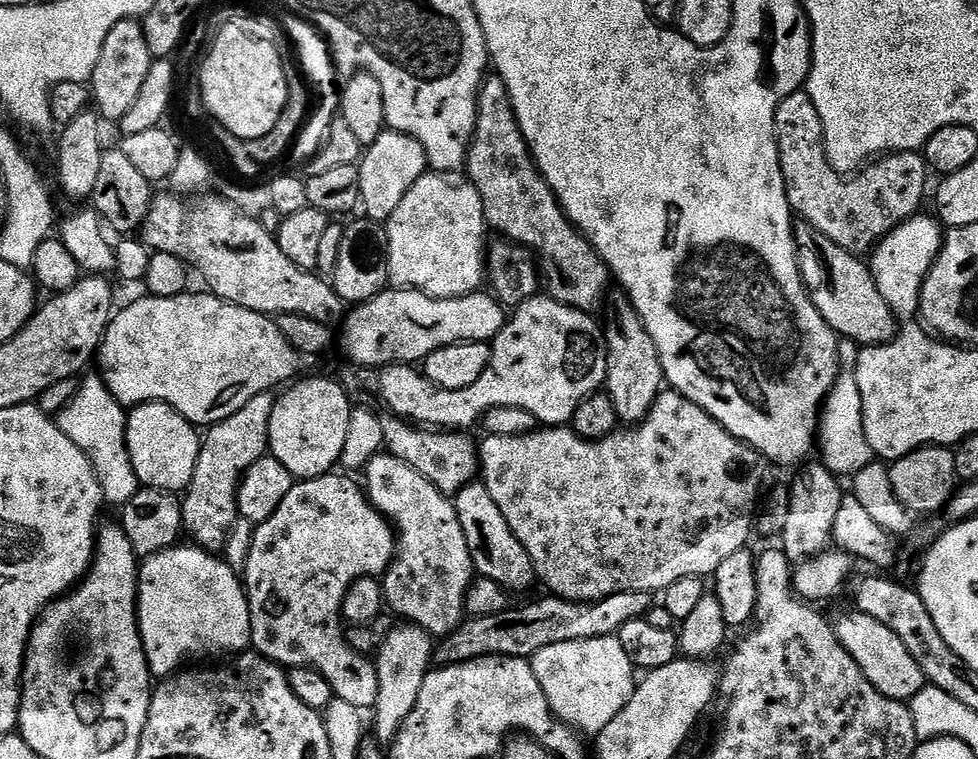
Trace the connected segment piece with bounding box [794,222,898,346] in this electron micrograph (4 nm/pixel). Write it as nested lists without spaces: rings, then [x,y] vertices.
[[[803,222],[794,228],[796,238],[796,261],[800,267],[800,277],[804,279],[804,289],[814,302],[818,314],[834,329],[837,337],[853,340],[856,346],[887,344],[898,331],[898,321],[890,310],[886,298],[872,277],[871,267],[864,264],[859,255],[842,250],[826,234],[814,230],[814,226]]]

